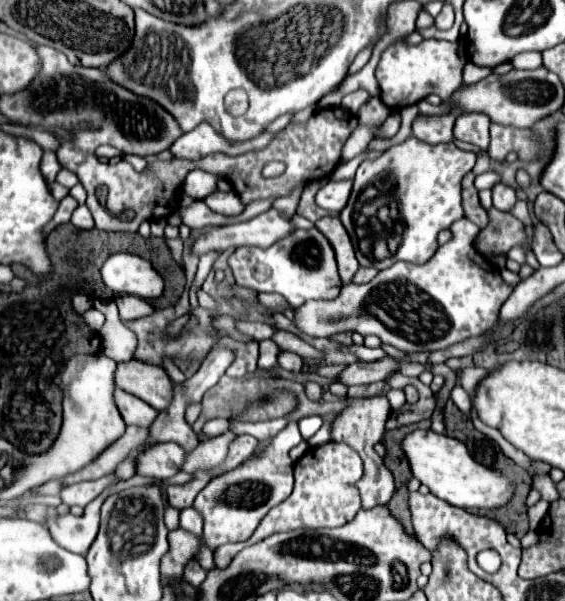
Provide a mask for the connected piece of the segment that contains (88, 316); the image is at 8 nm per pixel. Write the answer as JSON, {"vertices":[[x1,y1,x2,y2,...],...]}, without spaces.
{"vertices":[[92,307,85,312,85,320,87,320,87,324,93,328,94,332,99,332,101,326,103,326,105,322,105,316,103,313]]}

